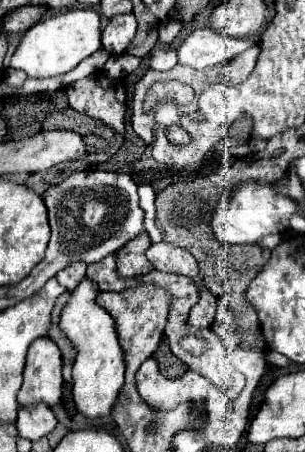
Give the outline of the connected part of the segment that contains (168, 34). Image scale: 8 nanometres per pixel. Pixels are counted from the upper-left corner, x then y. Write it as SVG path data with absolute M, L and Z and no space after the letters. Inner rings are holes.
M168 21L168 23L162 23L158 33L160 33L160 39L166 41L166 43L174 43L178 37L180 37L180 31L182 31L182 25L178 21Z

